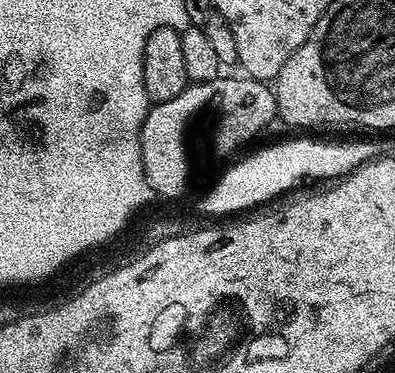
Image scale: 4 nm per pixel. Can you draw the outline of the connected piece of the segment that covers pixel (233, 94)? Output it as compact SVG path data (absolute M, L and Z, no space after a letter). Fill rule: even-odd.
M223 74L213 80L188 83L187 88L177 94L177 98L169 98L169 102L156 104L148 111L139 133L139 146L143 150L143 173L147 175L147 182L156 197L181 195L187 188L187 179L191 176L195 160L215 160L218 156L237 151L271 119L276 119L274 91L264 81L239 76Z

